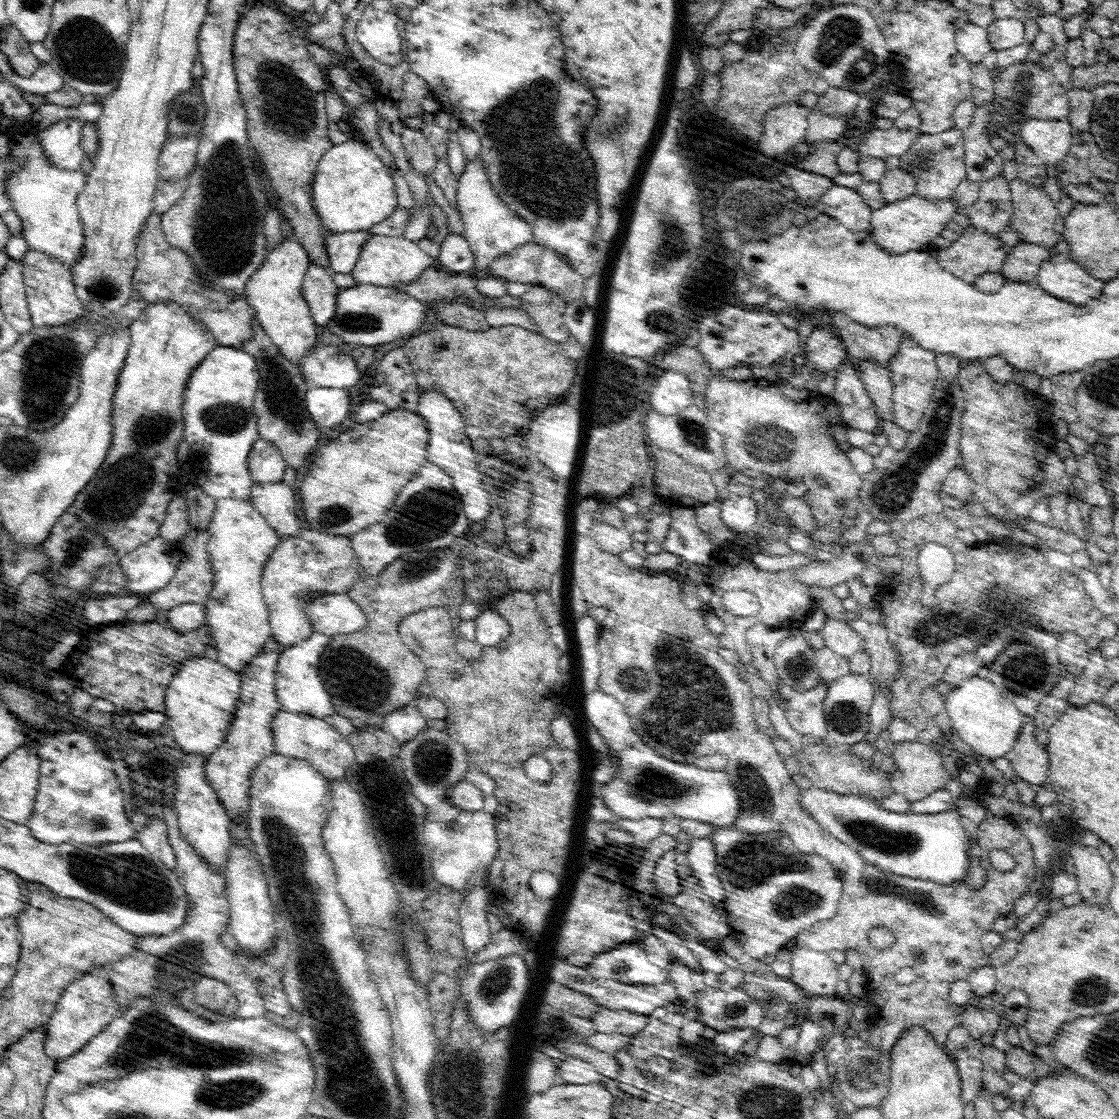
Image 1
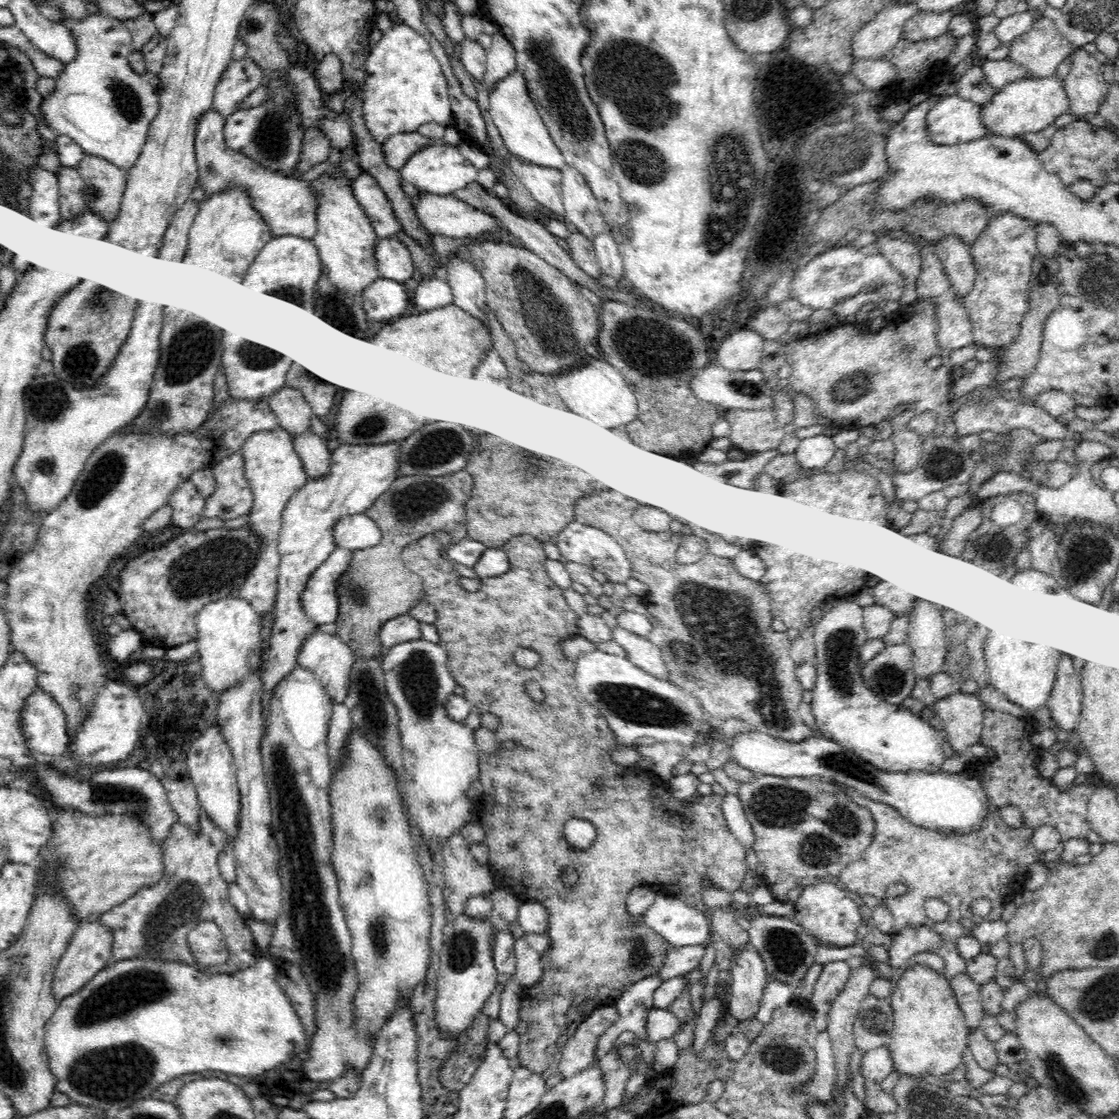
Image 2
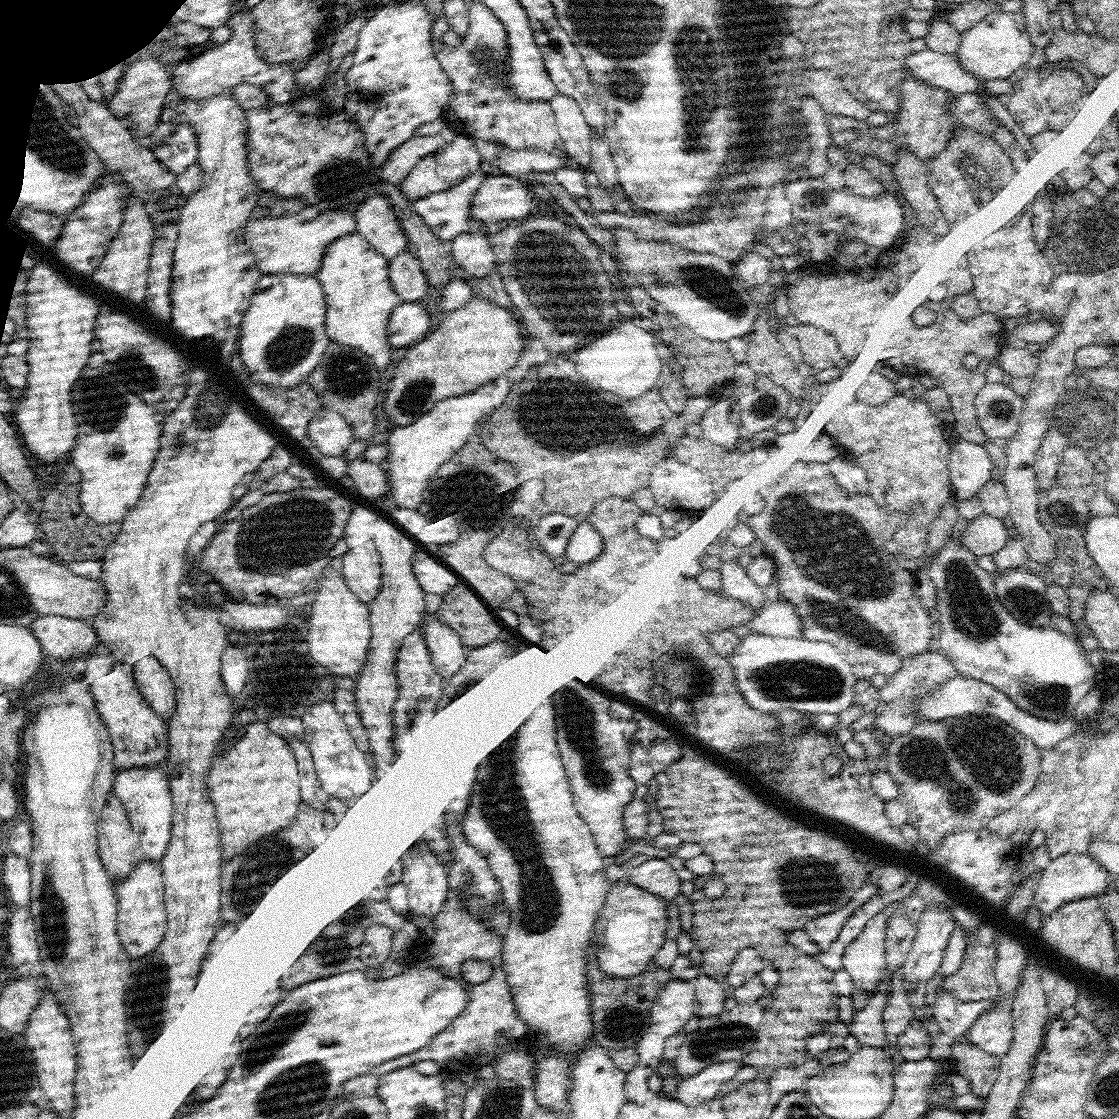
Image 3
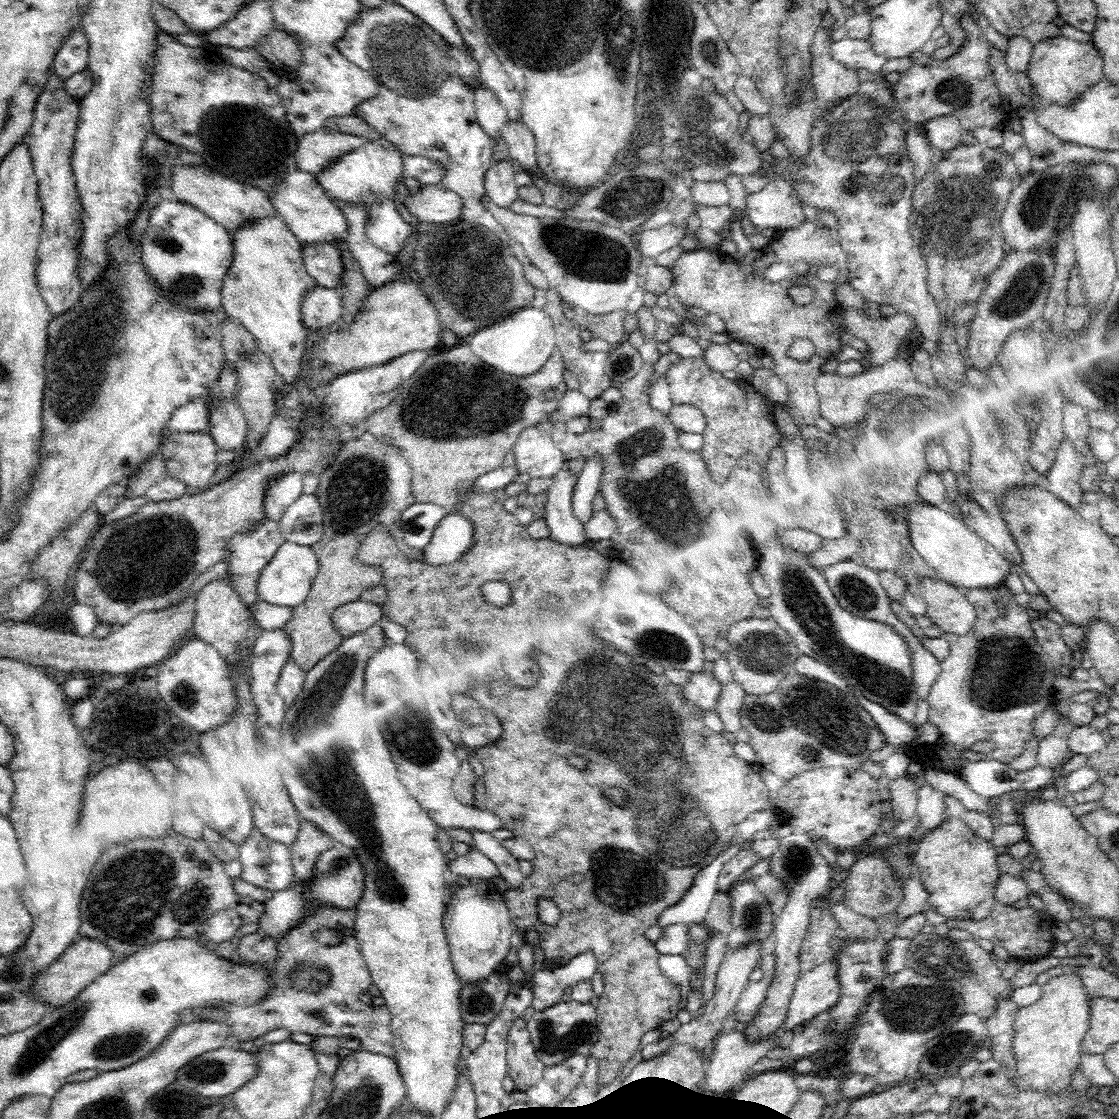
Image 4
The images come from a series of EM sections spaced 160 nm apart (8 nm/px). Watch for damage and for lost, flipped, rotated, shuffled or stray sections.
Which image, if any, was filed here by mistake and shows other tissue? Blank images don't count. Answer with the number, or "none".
none

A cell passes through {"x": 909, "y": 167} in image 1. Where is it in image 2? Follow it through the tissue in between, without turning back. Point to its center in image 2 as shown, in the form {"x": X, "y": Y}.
{"x": 1042, "y": 49}

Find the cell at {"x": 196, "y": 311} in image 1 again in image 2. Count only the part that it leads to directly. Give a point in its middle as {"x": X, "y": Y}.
{"x": 283, "y": 203}

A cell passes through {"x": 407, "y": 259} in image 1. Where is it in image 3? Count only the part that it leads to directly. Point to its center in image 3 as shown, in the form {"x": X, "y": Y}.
{"x": 447, "y": 166}

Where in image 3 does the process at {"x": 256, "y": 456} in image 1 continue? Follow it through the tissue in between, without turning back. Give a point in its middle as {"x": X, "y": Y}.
{"x": 326, "y": 427}

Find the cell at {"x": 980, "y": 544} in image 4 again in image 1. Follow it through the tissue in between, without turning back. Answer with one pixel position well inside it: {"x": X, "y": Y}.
{"x": 983, "y": 720}

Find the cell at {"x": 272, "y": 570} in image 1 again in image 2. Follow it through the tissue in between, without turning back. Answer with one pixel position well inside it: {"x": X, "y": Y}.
{"x": 359, "y": 474}

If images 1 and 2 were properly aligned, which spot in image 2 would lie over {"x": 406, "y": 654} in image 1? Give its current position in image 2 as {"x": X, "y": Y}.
{"x": 403, "y": 564}

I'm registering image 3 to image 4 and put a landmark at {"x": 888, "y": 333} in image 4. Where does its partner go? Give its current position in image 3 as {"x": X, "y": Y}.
{"x": 1055, "y": 335}

